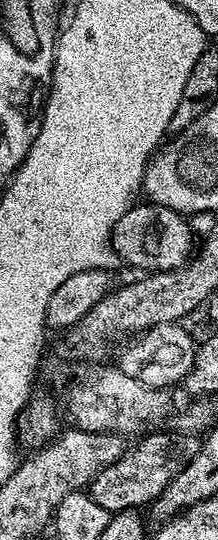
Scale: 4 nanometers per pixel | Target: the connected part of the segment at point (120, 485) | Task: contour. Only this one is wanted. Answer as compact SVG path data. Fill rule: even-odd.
M150 433L145 437L139 438L134 448L123 450L122 456L112 465L108 465L102 470L95 479L90 482L88 494L100 509L111 513L119 511L132 511L135 509L145 508L154 500L161 497L169 483L177 477L188 463L196 457L200 446L200 439L194 435L162 435L166 433Z

